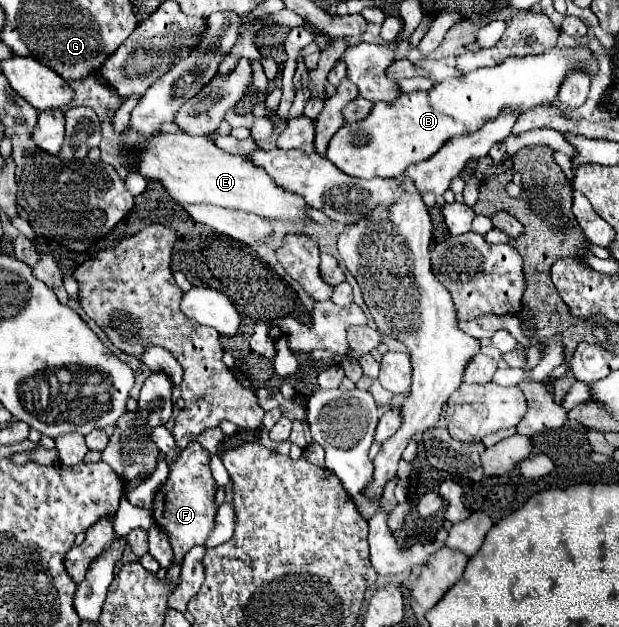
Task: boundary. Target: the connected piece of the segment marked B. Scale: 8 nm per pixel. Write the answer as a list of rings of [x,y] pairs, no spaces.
[[[554,48],[540,56],[510,58],[500,66],[478,68],[462,78],[448,78],[430,92],[402,94],[396,104],[378,102],[366,120],[344,124],[332,136],[326,158],[354,178],[394,178],[410,164],[430,158],[450,138],[482,128],[504,106],[524,112],[536,104],[554,102],[564,76],[574,68],[596,70],[596,60],[588,50]]]

